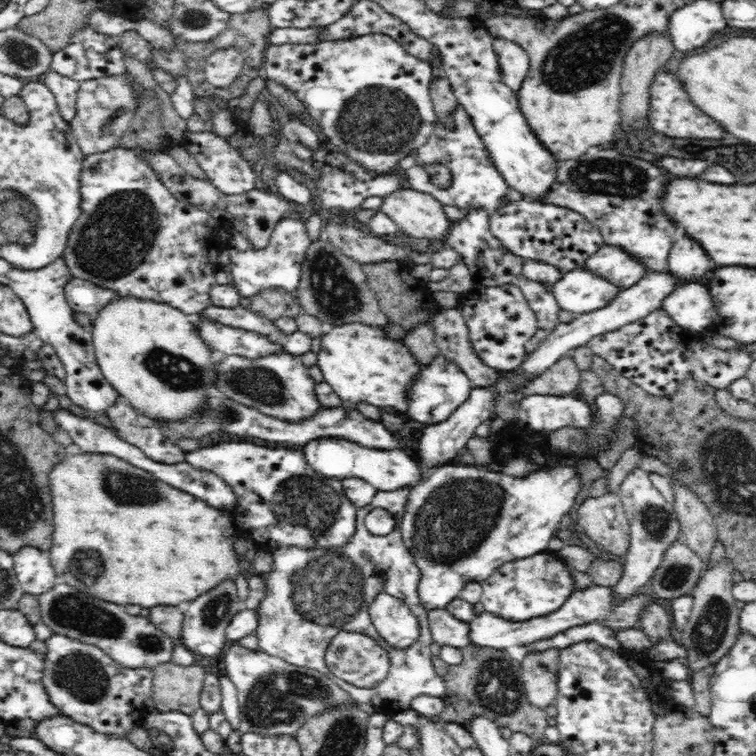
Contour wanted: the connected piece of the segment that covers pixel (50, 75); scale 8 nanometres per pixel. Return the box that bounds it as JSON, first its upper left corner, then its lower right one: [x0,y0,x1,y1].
[42,71,79,123]

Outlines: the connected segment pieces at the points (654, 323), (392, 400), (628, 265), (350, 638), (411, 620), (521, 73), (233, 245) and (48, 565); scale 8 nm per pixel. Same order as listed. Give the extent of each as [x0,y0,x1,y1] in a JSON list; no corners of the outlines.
[[586,308,755,396],[317,323,424,416],[583,244,647,290],[324,630,389,688],[368,592,420,649],[493,36,529,93],[226,217,311,299],[12,546,58,595]]

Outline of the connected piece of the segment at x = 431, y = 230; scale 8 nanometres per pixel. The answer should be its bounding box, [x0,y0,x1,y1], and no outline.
[380,188,452,240]

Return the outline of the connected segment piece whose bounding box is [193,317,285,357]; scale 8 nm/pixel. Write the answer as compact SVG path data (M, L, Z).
M193 318L196 329L200 330L202 341L211 350L220 350L227 356L258 357L268 356L269 353L285 352L282 345L270 341L266 336L262 336L254 331L203 320L203 318Z

